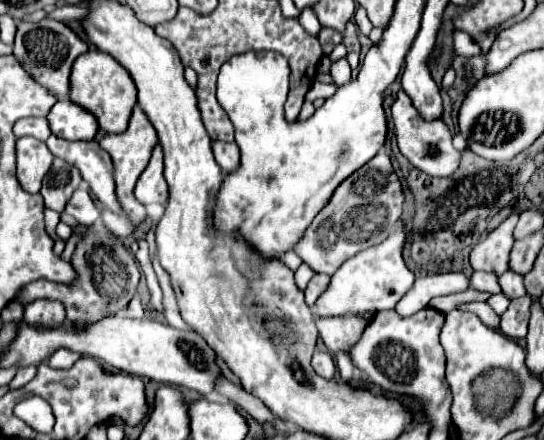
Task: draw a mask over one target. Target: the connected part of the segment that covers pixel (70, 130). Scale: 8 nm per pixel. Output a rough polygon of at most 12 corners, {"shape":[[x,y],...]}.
{"shape":[[69,98],[47,120],[63,140],[93,140],[97,118]]}

